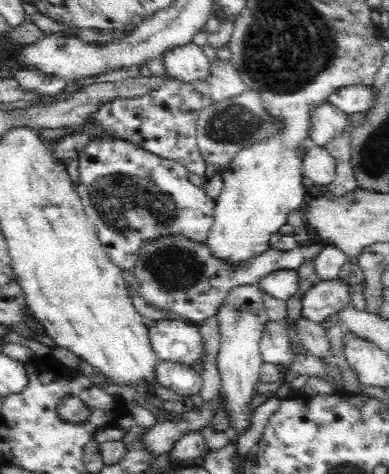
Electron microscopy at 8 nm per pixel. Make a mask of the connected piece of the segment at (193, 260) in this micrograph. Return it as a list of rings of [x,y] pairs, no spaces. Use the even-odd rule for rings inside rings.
[[[165,233],[141,241],[136,252],[137,260],[130,270],[136,278],[136,294],[144,298],[148,306],[167,313],[176,312],[182,318],[199,324],[205,318],[218,314],[231,288],[258,284],[261,278],[279,270],[296,271],[306,258],[313,260],[320,248],[322,243],[312,241],[309,247],[303,249],[298,246],[284,252],[269,248],[246,260],[234,261],[217,256],[206,241],[190,240],[180,233]]]

